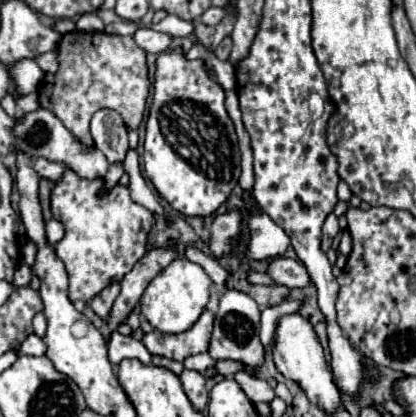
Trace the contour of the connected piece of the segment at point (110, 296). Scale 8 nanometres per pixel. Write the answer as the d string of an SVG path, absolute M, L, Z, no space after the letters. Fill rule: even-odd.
M113 282L113 284L109 284L99 296L95 296L89 306L93 308L93 312L95 312L97 316L101 316L101 318L105 320L105 318L109 316L109 312L111 312L111 306L113 306L117 294L119 294L119 282Z

